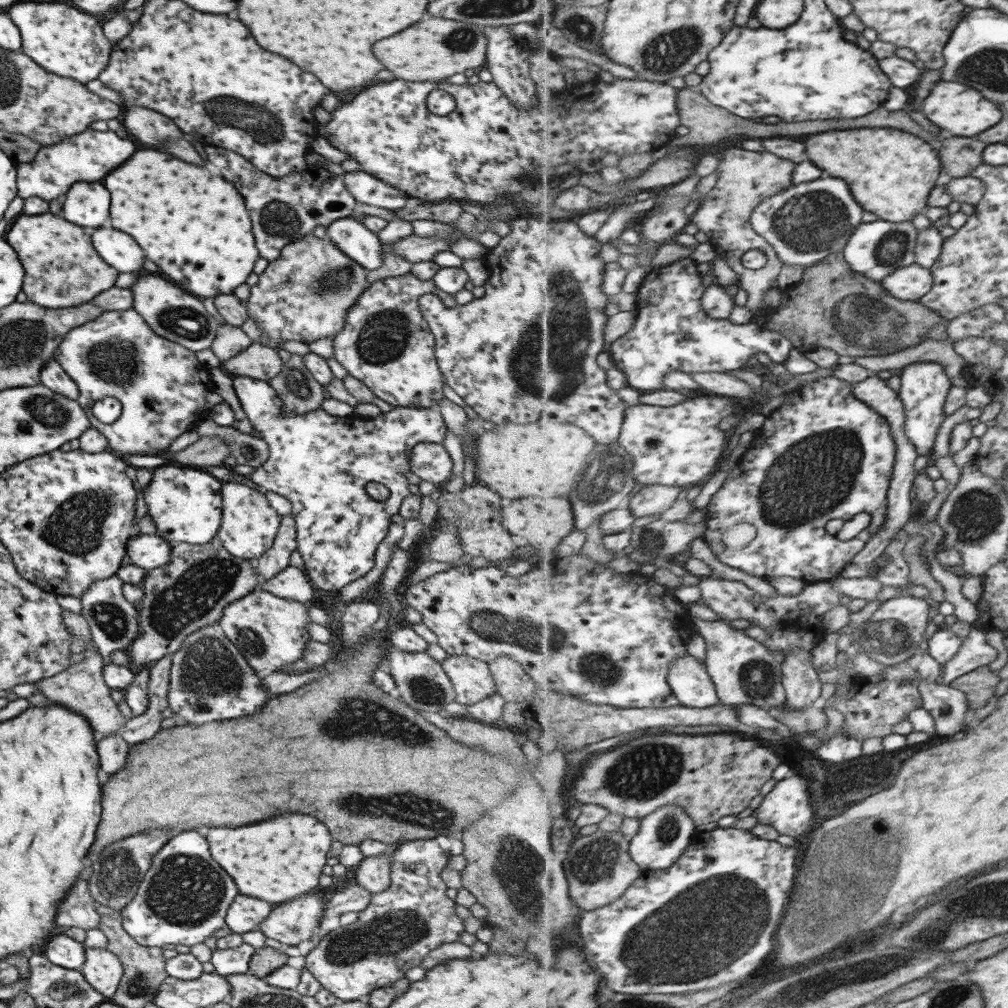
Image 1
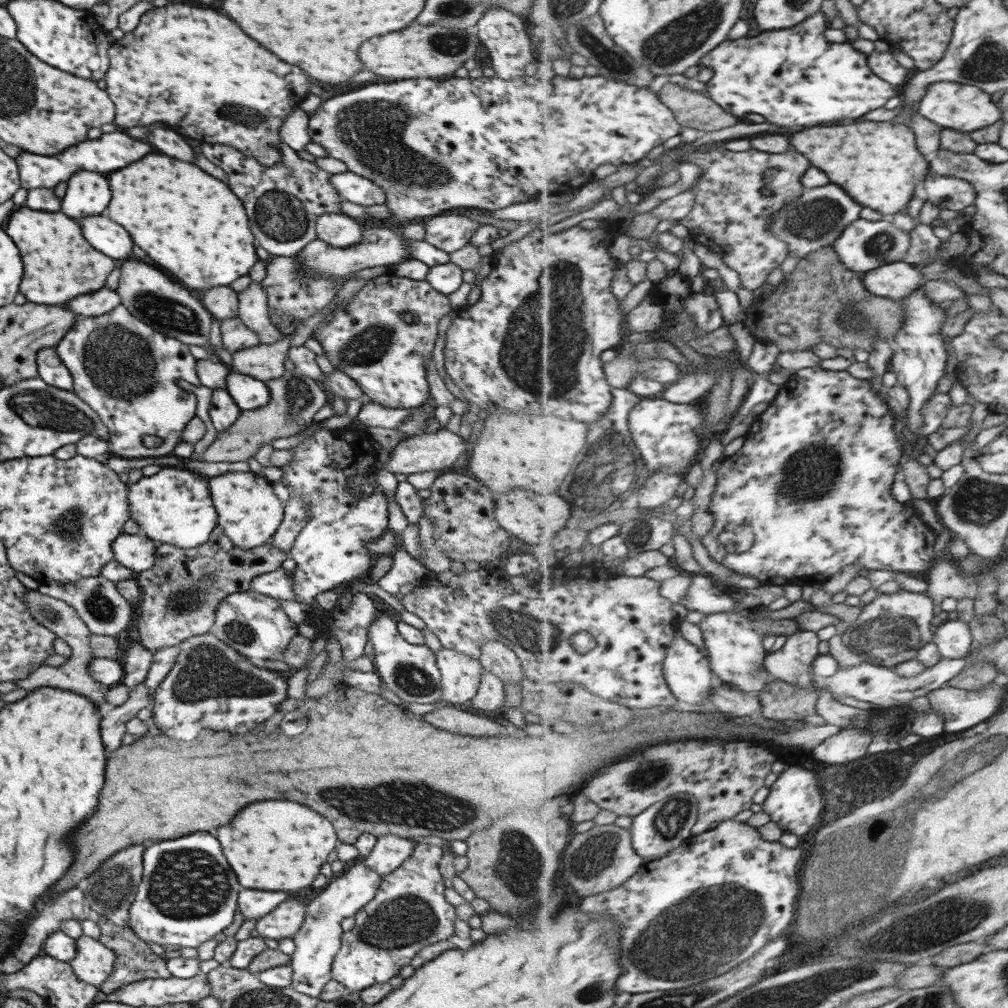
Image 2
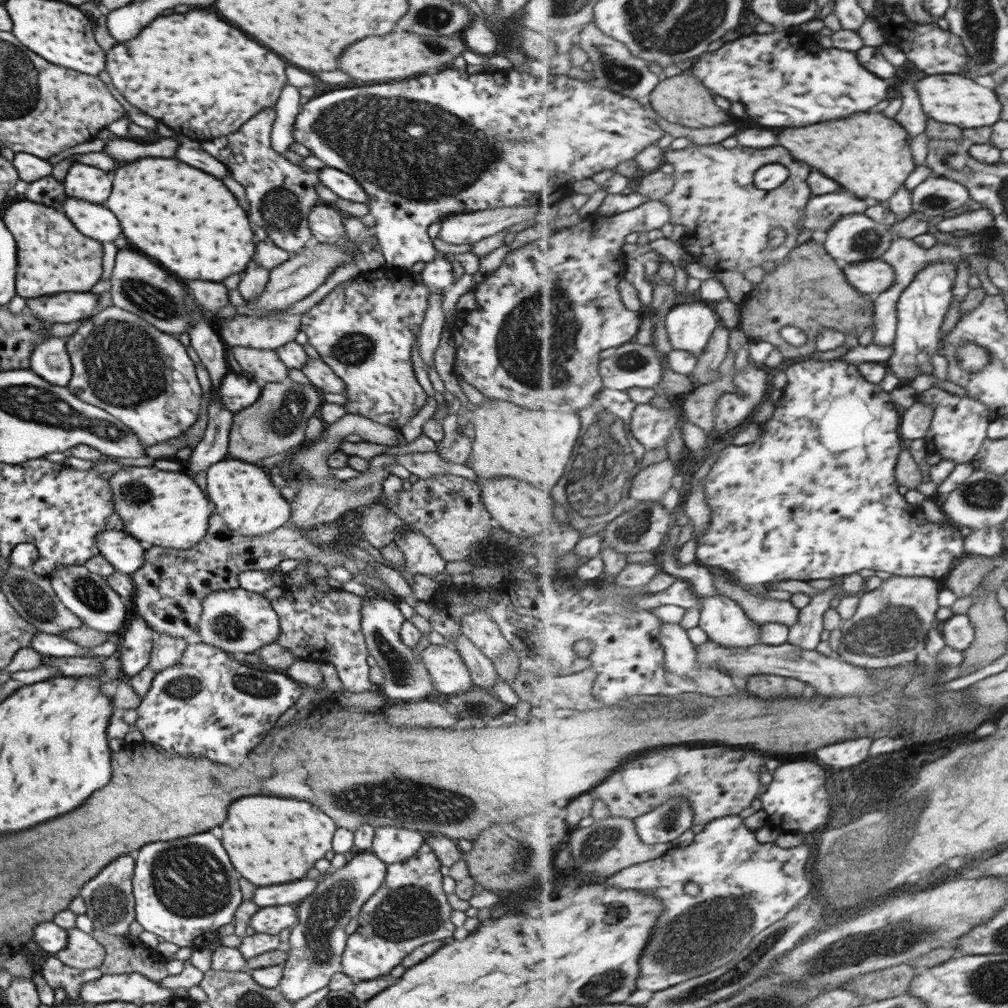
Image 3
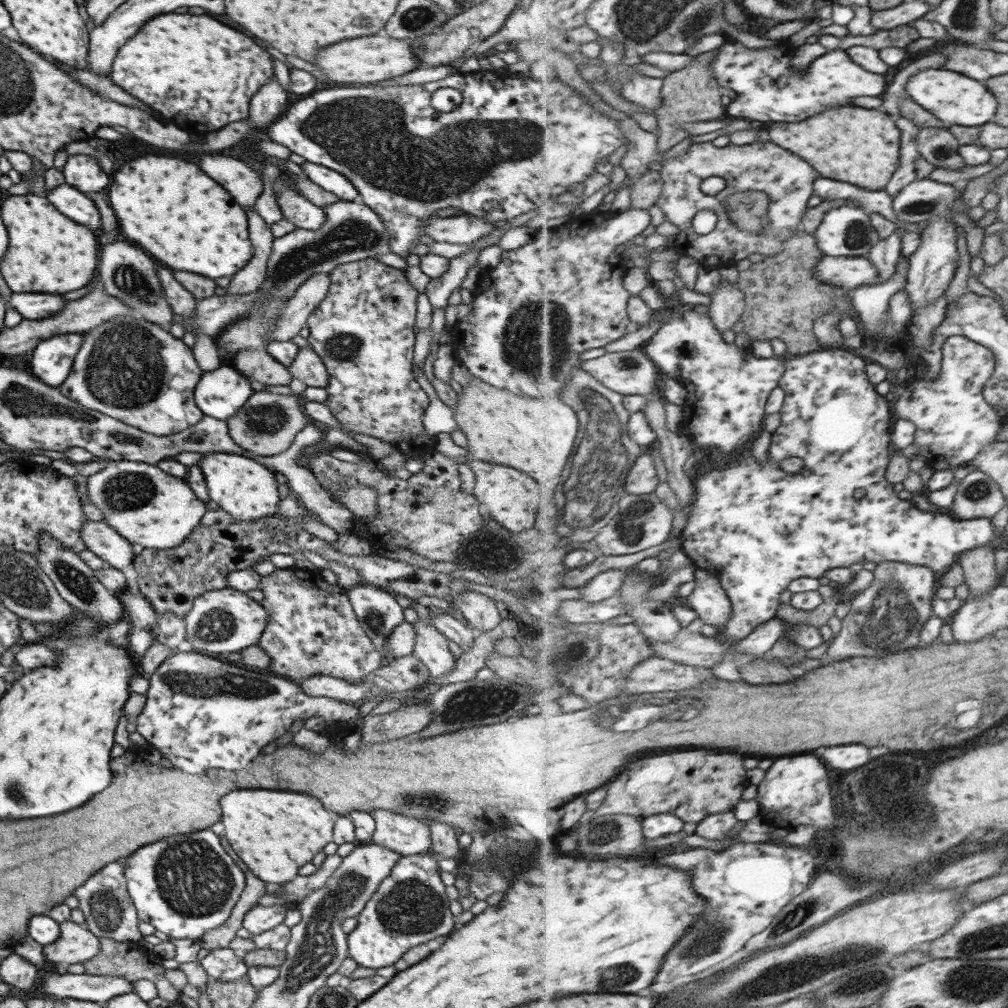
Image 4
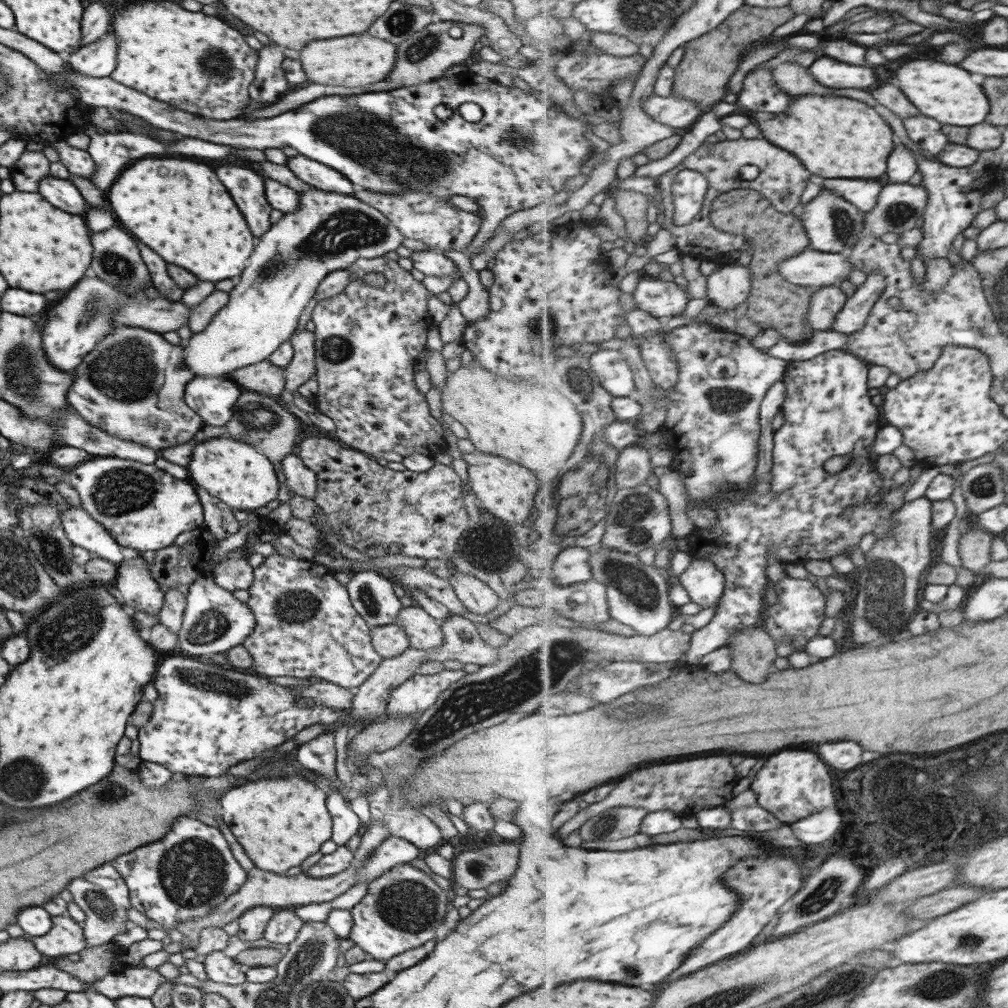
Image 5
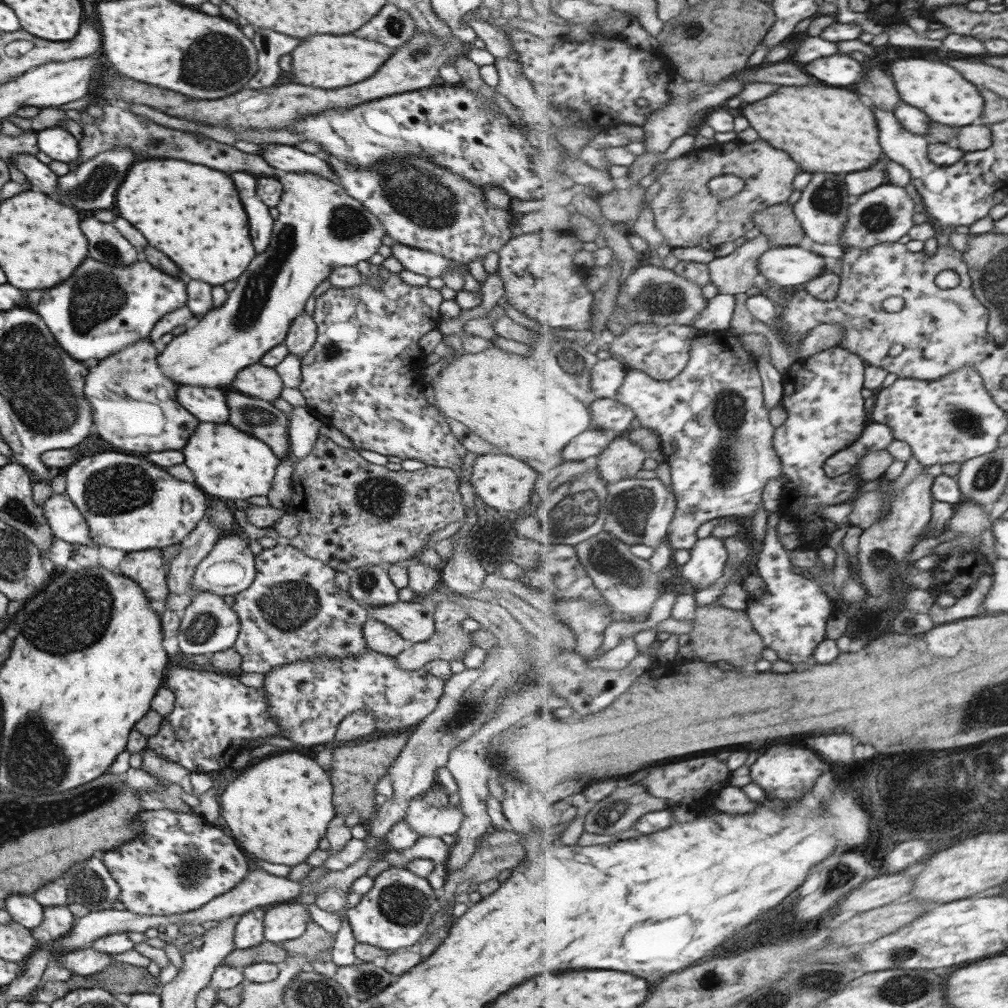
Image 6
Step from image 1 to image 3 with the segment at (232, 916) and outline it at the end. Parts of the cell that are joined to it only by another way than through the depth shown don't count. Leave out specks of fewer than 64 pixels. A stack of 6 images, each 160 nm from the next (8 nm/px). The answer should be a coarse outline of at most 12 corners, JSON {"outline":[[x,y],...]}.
{"outline":[[317,879],[256,887],[258,908],[299,903],[313,892]]}

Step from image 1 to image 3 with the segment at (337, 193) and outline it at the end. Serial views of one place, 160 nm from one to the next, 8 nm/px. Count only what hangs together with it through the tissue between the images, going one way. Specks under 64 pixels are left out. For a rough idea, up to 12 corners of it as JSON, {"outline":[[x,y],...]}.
{"outline":[[274,106],[201,142],[247,218],[292,255],[313,242],[317,170],[273,151]]}

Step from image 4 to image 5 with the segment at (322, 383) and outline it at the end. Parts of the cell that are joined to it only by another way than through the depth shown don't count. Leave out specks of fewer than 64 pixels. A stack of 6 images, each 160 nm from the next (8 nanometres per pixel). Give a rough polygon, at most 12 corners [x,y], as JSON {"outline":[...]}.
{"outline":[[292,333],[291,360],[283,367],[285,391],[314,376],[314,334]]}

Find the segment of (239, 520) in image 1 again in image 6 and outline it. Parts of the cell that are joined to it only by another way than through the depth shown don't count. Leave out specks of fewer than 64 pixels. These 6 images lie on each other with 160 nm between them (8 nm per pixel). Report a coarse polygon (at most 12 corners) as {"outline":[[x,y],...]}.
{"outline":[[197,424],[183,464],[208,498],[266,496],[279,459],[229,424]]}

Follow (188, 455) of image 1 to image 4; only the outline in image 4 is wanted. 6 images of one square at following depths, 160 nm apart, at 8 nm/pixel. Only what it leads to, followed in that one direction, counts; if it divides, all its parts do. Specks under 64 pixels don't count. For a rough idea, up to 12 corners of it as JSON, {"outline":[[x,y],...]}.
{"outline":[[251,394],[225,421],[248,456],[289,448],[312,422],[297,395]]}

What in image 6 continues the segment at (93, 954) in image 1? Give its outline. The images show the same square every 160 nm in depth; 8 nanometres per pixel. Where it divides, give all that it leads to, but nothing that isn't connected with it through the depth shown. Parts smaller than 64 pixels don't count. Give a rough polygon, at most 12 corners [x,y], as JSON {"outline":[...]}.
{"outline":[[66,904],[42,907],[30,928],[38,946],[50,947],[72,927]]}

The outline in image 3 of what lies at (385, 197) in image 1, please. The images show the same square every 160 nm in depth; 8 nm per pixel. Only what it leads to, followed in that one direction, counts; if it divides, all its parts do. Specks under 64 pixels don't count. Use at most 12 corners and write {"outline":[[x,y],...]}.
{"outline":[[336,168],[317,170],[317,179],[335,196],[367,202],[351,176]]}

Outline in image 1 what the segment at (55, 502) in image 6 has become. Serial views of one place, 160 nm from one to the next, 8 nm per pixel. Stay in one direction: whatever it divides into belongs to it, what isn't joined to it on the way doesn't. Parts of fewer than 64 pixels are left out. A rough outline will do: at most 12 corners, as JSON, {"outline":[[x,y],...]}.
{"outline":[[138,534],[125,543],[131,564],[143,570],[163,566],[171,542]]}

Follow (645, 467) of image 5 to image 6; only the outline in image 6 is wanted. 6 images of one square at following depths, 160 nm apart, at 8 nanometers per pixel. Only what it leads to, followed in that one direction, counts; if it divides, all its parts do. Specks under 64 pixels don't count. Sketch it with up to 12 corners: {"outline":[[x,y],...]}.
{"outline":[[626,436],[598,456],[608,482],[632,479],[648,452]]}

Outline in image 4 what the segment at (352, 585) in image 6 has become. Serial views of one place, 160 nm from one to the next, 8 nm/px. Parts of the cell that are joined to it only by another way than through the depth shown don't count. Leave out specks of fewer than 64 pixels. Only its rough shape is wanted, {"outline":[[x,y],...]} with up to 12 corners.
{"outline":[[365,583],[346,594],[365,636],[382,657],[404,622],[393,594]]}

